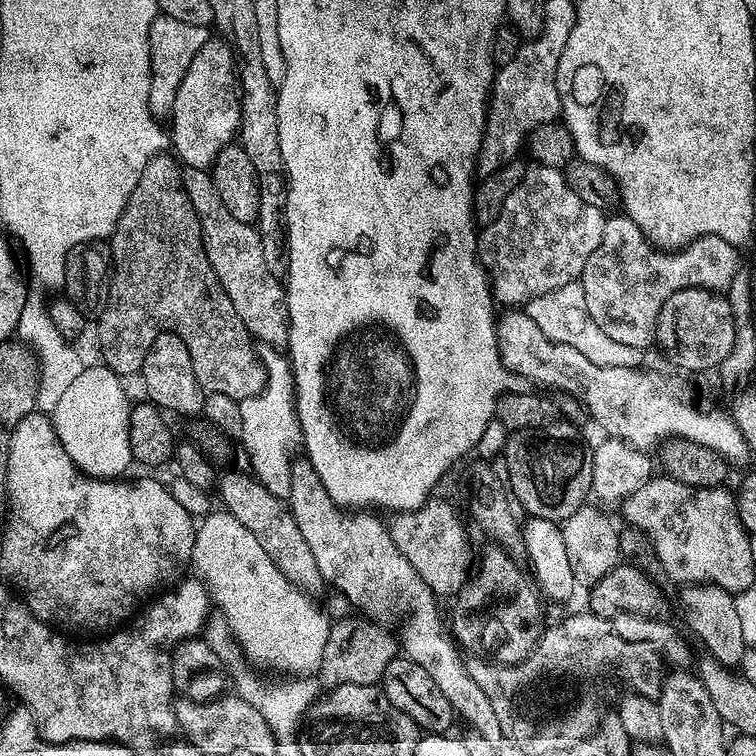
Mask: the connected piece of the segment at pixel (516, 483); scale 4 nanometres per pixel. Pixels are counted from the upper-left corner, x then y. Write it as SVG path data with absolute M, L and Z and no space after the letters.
M564 423L511 433L504 446L502 461L508 471L507 487L511 499L517 505L520 503L529 517L563 522L586 504L592 491L591 455L585 452L584 456L579 430L572 424Z

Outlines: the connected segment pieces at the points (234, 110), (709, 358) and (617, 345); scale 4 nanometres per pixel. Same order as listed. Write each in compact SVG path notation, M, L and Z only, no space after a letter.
M210 38L194 54L194 62L190 62L190 70L186 70L186 78L182 78L182 86L178 86L178 95L174 97L171 120L170 144L176 147L175 159L184 168L211 169L218 150L233 143L240 130L240 101L234 53L223 40Z
M687 288L670 294L656 323L656 338L681 373L716 370L734 350L736 338L735 314L727 295L711 288Z
M579 282L559 286L556 290L542 294L534 298L526 305L526 311L538 330L546 334L555 344L574 346L578 354L586 354L590 362L598 366L626 366L627 368L639 368L645 363L645 353L634 346L622 346L622 342L614 342L614 338L606 338L606 334L590 318L590 310L586 310L586 294Z

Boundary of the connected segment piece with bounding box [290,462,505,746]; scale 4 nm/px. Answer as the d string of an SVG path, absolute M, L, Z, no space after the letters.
M307 462L297 463L293 469L290 499L292 499L290 511L294 522L298 524L301 535L303 535L314 559L316 559L323 581L327 585L332 584L346 599L356 600L361 608L359 611L372 618L390 611L392 604L406 604L409 620L403 634L400 634L400 646L405 657L417 662L418 666L430 675L430 678L437 683L438 690L446 695L446 700L450 702L453 713L456 713L459 717L461 715L470 724L468 726L473 731L478 732L484 740L493 742L496 746L503 745L505 743L504 732L501 730L490 698L483 693L482 686L475 682L467 663L464 664L456 642L446 632L445 634L442 632L438 598L430 590L430 586L422 581L421 575L414 570L414 566L410 565L409 559L402 554L398 546L394 545L391 531L372 517L375 515L345 514L337 508L330 496L326 494L318 474L314 471L312 465Z

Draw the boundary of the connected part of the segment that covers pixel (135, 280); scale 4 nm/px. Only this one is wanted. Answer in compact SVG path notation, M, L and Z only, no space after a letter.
M171 155L154 157L146 170L142 170L142 178L138 178L138 186L134 186L134 194L130 194L126 210L122 210L122 218L112 232L112 294L98 317L100 352L104 355L101 357L117 376L135 377L157 336L161 332L172 332L186 342L190 362L194 362L194 374L205 393L217 392L242 401L247 396L256 396L264 388L264 367L257 351L252 350L253 341L248 331L234 306L230 306L230 298L226 298L206 258L202 224L197 209L186 198L180 184L180 173L177 161Z

